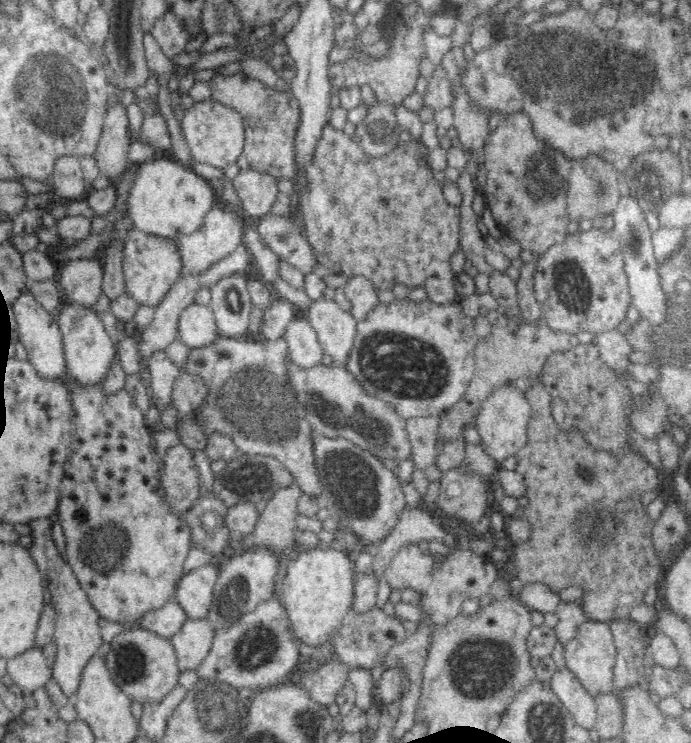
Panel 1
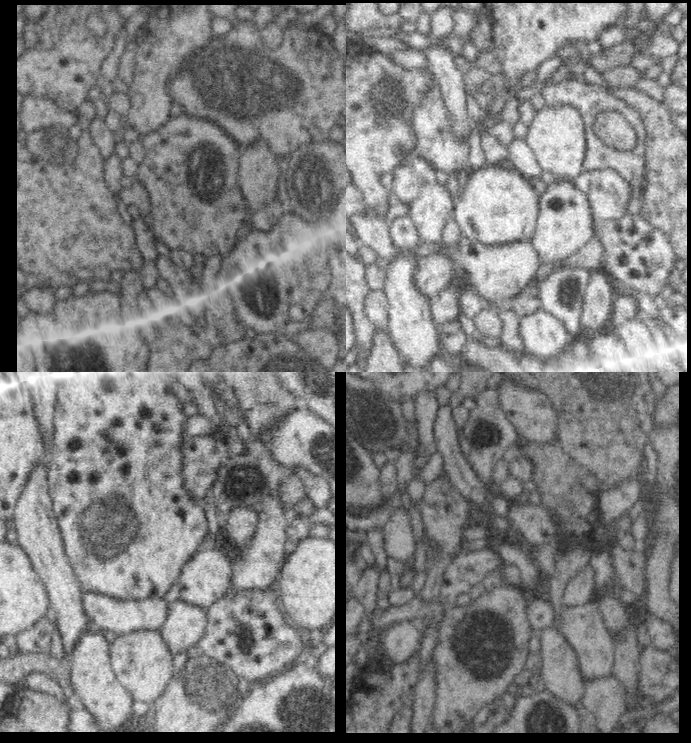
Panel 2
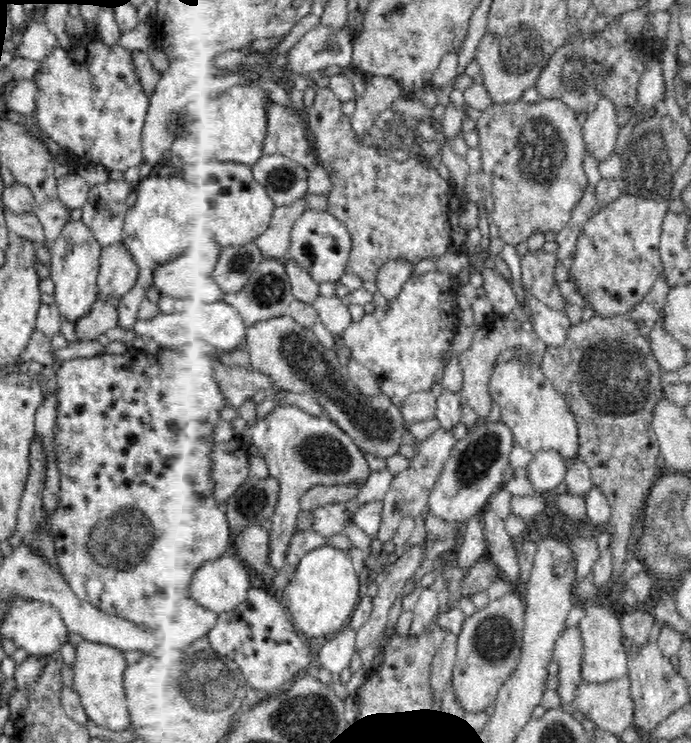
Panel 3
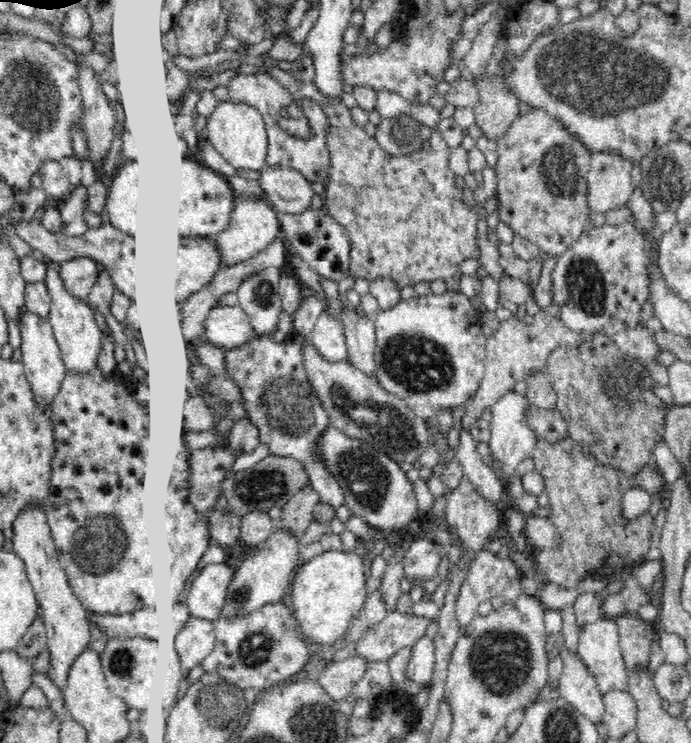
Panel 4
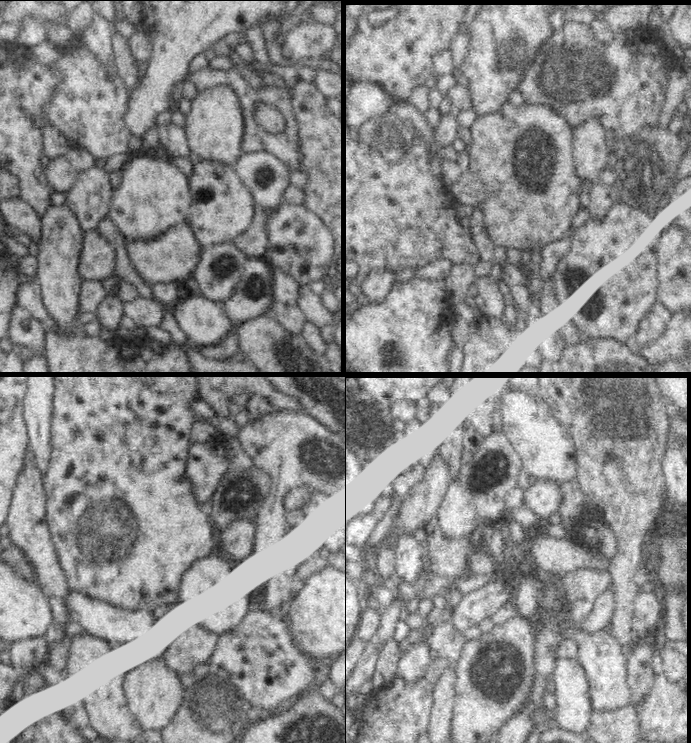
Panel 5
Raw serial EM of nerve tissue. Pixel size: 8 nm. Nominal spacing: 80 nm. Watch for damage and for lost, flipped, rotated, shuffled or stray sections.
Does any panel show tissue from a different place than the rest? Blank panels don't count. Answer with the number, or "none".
none

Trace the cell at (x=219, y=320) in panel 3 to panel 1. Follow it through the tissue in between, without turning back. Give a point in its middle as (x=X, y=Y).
(x=197, y=328)

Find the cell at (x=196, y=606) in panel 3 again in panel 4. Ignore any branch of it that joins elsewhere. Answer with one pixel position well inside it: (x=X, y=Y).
(x=197, y=638)

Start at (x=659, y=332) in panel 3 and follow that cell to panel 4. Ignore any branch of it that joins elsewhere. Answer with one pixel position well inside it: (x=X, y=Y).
(x=685, y=381)

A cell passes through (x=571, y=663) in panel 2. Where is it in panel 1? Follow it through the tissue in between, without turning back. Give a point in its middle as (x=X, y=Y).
(x=572, y=696)

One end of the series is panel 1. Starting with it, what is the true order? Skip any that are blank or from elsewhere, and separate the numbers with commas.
1, 4, 2, 5, 3

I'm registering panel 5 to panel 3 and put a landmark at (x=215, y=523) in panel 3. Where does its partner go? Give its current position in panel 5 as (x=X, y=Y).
(x=205, y=523)

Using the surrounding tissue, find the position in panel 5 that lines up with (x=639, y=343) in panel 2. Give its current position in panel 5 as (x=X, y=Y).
(x=291, y=326)

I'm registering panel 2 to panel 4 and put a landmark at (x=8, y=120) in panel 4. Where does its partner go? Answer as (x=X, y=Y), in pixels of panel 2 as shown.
(x=364, y=124)

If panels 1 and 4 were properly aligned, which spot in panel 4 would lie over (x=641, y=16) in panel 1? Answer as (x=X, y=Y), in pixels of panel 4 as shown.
(x=662, y=15)

